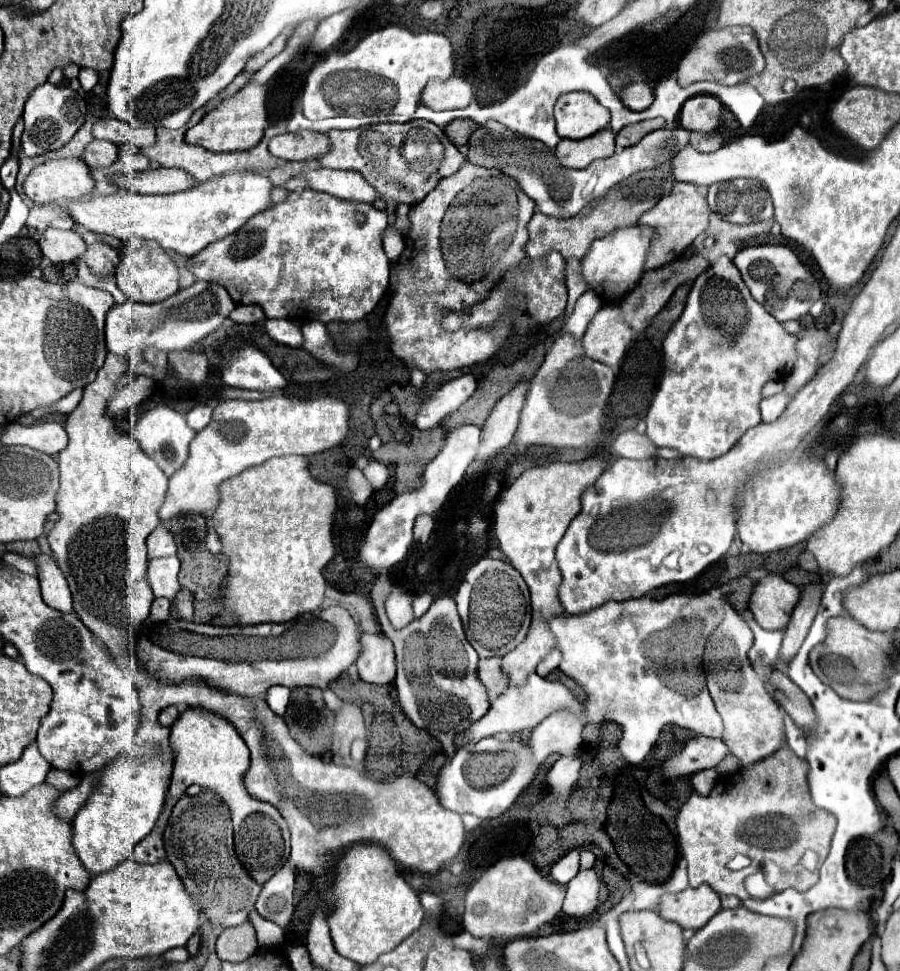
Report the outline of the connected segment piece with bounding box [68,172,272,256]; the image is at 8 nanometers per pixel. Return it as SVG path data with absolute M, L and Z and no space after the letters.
M230 172L210 178L192 190L166 194L166 196L142 196L128 192L124 196L94 196L90 200L70 202L70 216L84 228L108 234L118 240L132 236L142 240L156 240L166 250L174 250L182 256L194 256L210 242L222 240L236 232L248 218L270 208L272 182L260 172Z

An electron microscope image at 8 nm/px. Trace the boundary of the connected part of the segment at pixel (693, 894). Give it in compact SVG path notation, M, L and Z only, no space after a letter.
M702 884L696 890L686 888L678 894L662 896L660 914L684 928L700 930L720 910L720 894L716 894L708 884Z

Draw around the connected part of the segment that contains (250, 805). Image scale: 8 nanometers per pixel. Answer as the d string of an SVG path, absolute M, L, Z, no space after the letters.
M186 710L172 726L170 744L176 752L170 794L180 798L188 786L198 784L214 790L230 808L234 824L234 844L240 862L260 884L270 880L290 856L290 832L286 820L268 802L252 798L244 788L244 774L250 766L250 750L236 728L222 716L206 710Z

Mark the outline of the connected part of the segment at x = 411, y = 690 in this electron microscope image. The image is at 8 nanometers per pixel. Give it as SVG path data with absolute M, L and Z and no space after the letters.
M424 614L422 618L418 618L418 620L410 622L410 624L408 624L408 626L404 626L402 630L394 630L394 634L390 636L390 640L394 642L394 648L396 648L396 666L398 666L398 674L396 674L396 690L398 690L398 702L400 702L402 710L404 710L404 714L412 720L412 724L416 724L418 728L428 730L434 738L438 738L438 740L442 742L444 752L446 752L446 748L448 748L448 750L452 750L452 748L454 748L454 746L452 746L452 738L454 738L456 734L464 732L464 730L466 730L472 722L480 720L480 718L482 718L482 716L490 710L488 692L486 692L484 684L480 682L478 672L476 672L476 670L478 670L478 654L476 654L476 650L470 646L470 642L466 640L466 634L464 634L462 622L448 622L448 618L452 618L452 614Z

